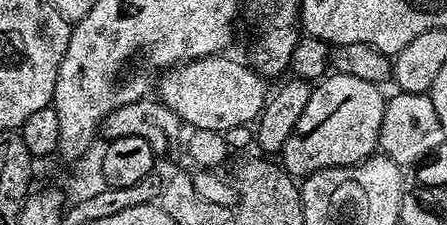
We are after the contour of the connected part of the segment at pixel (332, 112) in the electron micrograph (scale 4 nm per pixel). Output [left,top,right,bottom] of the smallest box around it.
[282,71,386,178]

